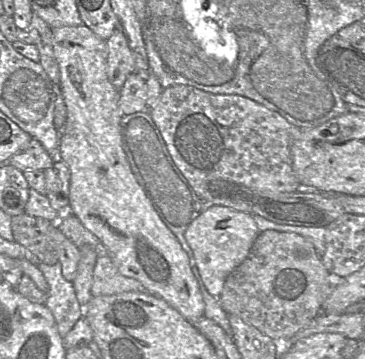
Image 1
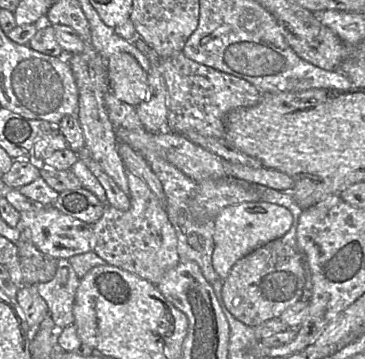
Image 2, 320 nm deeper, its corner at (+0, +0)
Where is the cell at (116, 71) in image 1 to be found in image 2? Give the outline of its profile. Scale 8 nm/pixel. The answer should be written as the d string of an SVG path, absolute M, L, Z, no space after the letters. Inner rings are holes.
M126 169L129 184L130 208L121 211L106 205L103 216L92 225L95 252L108 265L116 266L157 285L164 274L179 262L177 236L163 204L149 186Z

